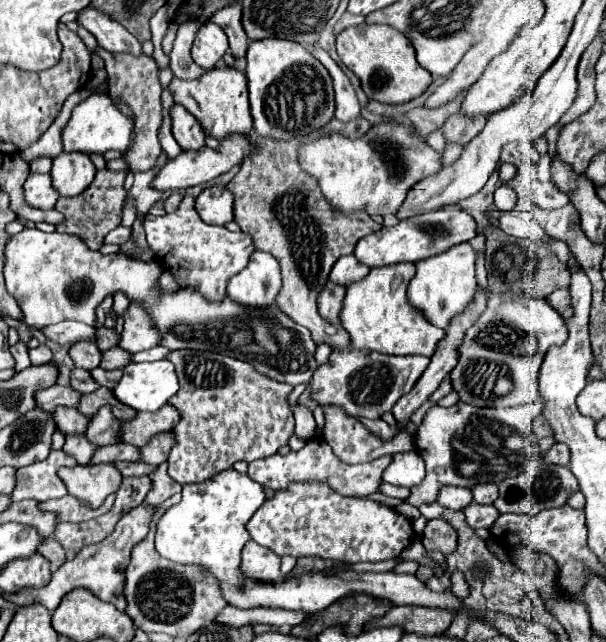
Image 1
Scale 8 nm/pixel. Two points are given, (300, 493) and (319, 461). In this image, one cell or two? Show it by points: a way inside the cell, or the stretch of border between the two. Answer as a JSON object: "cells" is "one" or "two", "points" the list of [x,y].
{"cells":"two","points":[[275,493],[288,489],[288,486],[293,483],[321,482],[330,486],[332,490],[335,490],[342,496],[363,497]]}

